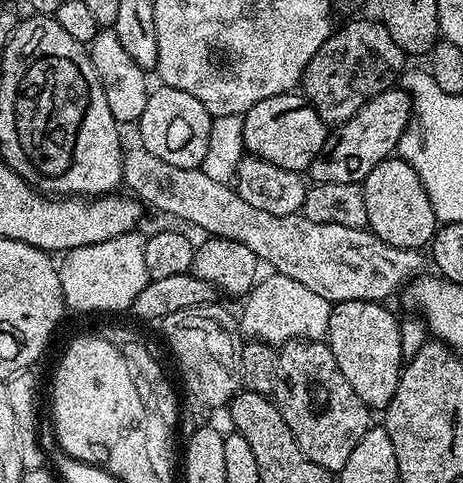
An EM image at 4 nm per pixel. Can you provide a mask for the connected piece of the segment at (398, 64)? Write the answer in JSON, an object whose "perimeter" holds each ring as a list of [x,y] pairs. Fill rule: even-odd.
{"perimeter":[[[379,20],[352,21],[341,33],[340,30],[333,32],[328,42],[316,52],[314,59],[306,63],[299,88],[325,125],[335,127],[346,123],[346,119],[370,103],[370,99],[393,88],[405,72],[404,61],[406,54],[402,47],[390,39],[390,31],[386,31]]]}

